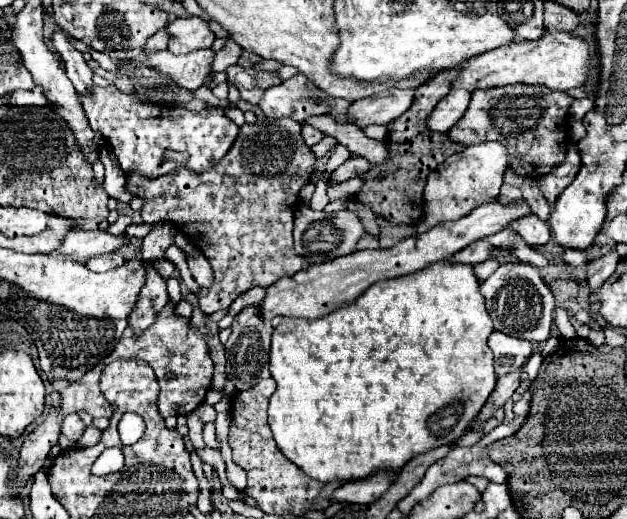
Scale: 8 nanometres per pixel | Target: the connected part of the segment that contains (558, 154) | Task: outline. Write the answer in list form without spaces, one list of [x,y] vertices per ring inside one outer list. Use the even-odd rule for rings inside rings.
[[[509,85],[509,87],[497,87],[497,89],[489,89],[489,91],[475,91],[475,93],[471,95],[471,103],[469,103],[465,115],[459,119],[459,123],[453,125],[453,129],[447,133],[447,137],[449,137],[449,141],[453,141],[453,143],[461,143],[461,145],[477,145],[477,143],[485,143],[485,141],[497,141],[497,143],[505,145],[507,151],[509,151],[509,169],[513,169],[513,171],[515,171],[517,175],[521,175],[521,177],[537,179],[537,177],[543,177],[543,175],[551,173],[553,167],[557,167],[559,163],[565,161],[565,147],[563,147],[563,143],[567,141],[567,125],[565,125],[565,123],[567,123],[567,109],[571,107],[571,103],[573,103],[573,99],[571,99],[567,93],[561,93],[561,91],[549,91],[547,87]]]

